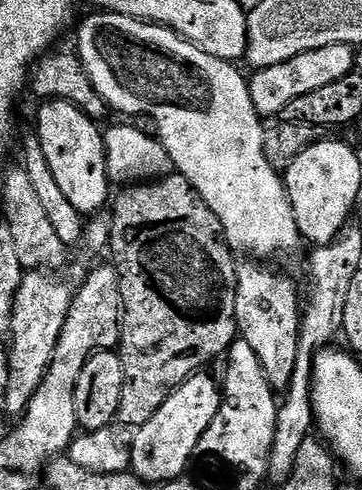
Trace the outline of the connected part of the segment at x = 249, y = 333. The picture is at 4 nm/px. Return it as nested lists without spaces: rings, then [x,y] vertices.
[[[268,263],[239,266],[238,303],[236,324],[239,336],[250,347],[262,363],[273,390],[284,391],[292,384],[294,371],[300,354],[300,322],[302,301],[296,285],[284,273],[271,269]]]

